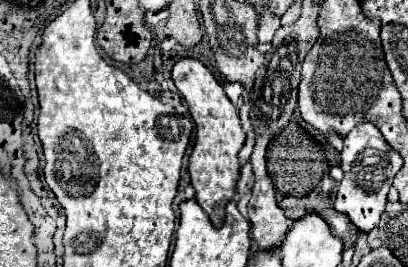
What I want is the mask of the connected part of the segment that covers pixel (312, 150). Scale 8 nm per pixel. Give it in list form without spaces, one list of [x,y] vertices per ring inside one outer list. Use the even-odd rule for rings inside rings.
[[[289,125],[271,139],[267,147],[267,171],[277,190],[275,193],[277,203],[289,219],[297,221],[305,213],[317,213],[319,217],[325,219],[331,233],[343,239],[345,249],[357,241],[359,231],[351,225],[347,217],[343,217],[341,213],[333,209],[331,189],[335,181],[329,175],[329,163],[323,159],[323,153],[317,149],[315,139],[305,129],[301,129],[299,125]],[[283,193],[289,193],[289,197]]]

